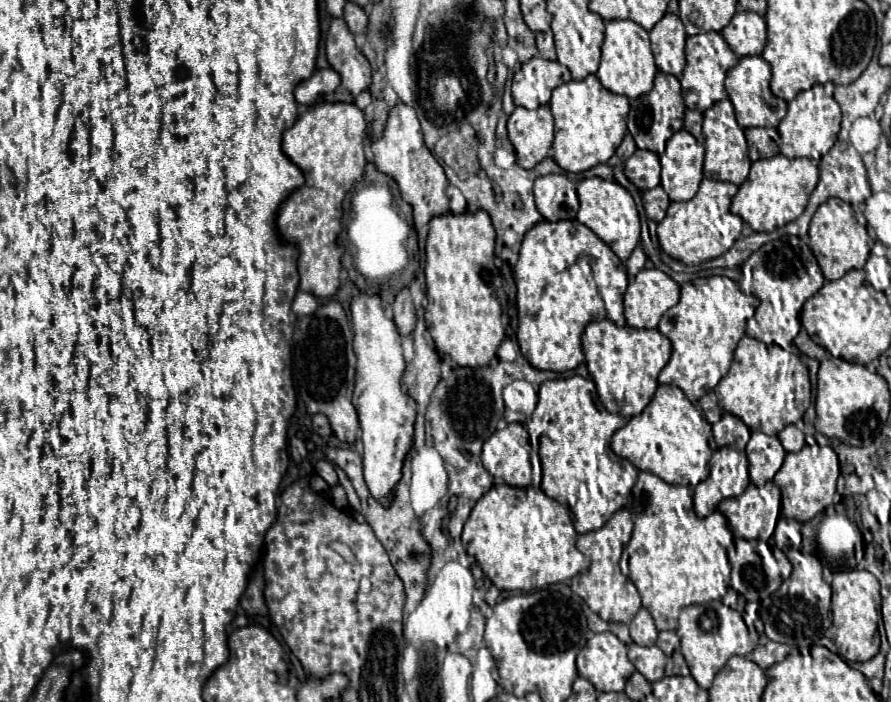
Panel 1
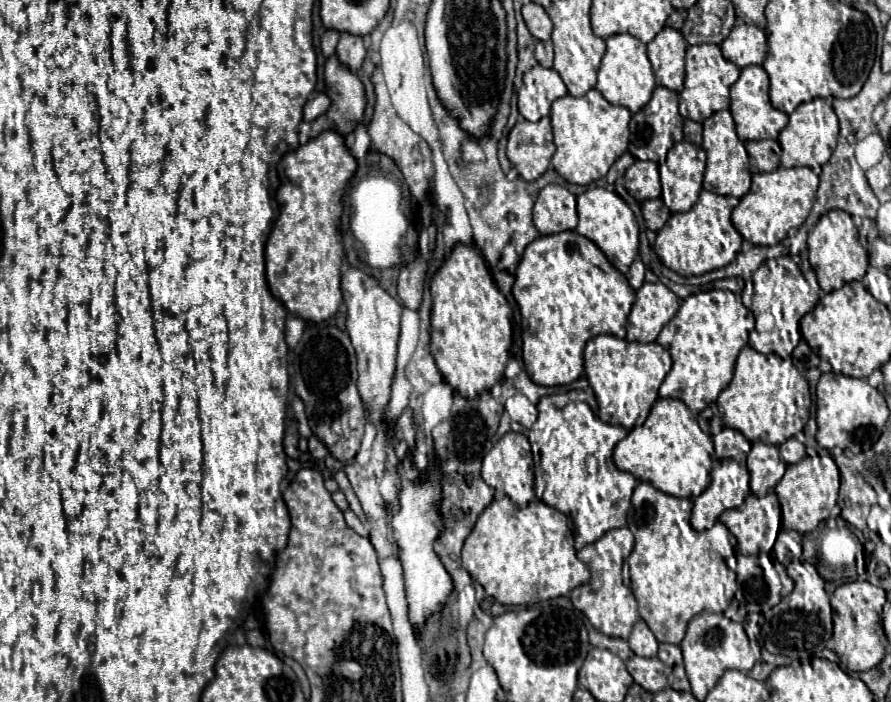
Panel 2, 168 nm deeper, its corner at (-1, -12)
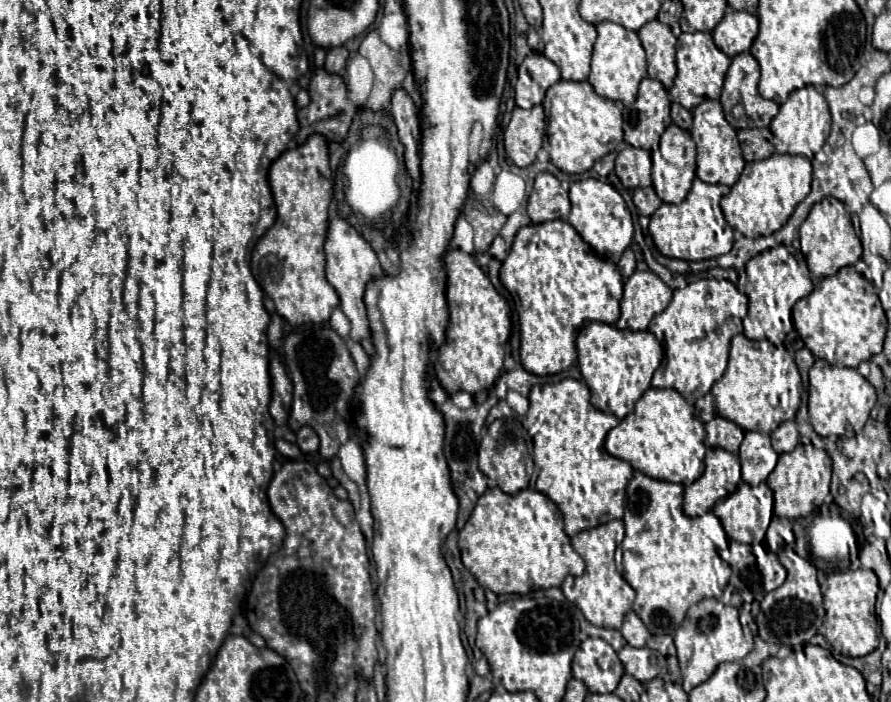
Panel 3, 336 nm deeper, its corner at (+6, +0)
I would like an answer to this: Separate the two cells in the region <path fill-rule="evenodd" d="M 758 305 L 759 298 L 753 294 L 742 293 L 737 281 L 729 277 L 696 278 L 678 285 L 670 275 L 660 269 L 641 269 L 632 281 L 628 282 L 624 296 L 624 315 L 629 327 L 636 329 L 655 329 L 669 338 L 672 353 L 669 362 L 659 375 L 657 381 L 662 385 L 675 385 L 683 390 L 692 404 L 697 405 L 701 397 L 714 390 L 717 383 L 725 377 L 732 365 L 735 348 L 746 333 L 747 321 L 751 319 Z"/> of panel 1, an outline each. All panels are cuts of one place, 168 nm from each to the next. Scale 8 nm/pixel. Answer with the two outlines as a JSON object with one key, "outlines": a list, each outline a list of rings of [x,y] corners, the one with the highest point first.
{"outlines":[[[[641,269],[628,282],[624,315],[629,327],[658,328],[663,314],[679,302],[680,285],[660,269]]],[[[729,277],[696,278],[680,285],[679,302],[663,314],[658,324],[658,331],[668,337],[672,345],[669,362],[657,376],[659,385],[679,387],[687,399],[697,405],[729,371],[735,348],[746,333],[745,325],[758,305],[757,296],[742,293],[738,282]]]]}

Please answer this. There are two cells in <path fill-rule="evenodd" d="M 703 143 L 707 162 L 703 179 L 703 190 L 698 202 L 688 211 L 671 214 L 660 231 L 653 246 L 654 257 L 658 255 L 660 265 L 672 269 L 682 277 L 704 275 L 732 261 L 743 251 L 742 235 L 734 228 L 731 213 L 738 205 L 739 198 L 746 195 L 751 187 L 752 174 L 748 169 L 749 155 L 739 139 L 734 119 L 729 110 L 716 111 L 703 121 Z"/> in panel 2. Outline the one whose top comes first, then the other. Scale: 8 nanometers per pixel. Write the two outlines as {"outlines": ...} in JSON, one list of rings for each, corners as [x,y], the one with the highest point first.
{"outlines":[[[[729,110],[716,111],[703,121],[703,143],[701,148],[706,153],[707,162],[703,179],[703,190],[742,198],[751,187],[752,174],[748,169],[749,155],[739,139],[734,119]]],[[[702,190],[698,202],[688,211],[671,214],[660,231],[653,246],[654,257],[658,255],[660,265],[672,269],[682,277],[704,275],[732,261],[743,251],[745,245],[742,235],[734,228],[731,213],[738,205],[739,198],[730,195],[718,195]]]]}

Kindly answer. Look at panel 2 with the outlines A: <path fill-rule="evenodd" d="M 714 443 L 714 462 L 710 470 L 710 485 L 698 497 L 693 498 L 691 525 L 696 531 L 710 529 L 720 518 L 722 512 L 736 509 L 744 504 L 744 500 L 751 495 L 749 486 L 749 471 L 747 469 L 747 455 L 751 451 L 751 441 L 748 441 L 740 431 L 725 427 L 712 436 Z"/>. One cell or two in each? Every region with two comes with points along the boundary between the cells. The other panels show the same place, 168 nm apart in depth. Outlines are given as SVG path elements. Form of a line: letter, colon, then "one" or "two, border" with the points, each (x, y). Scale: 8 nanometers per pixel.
A: two, border (714, 459), (732, 458), (746, 466)

